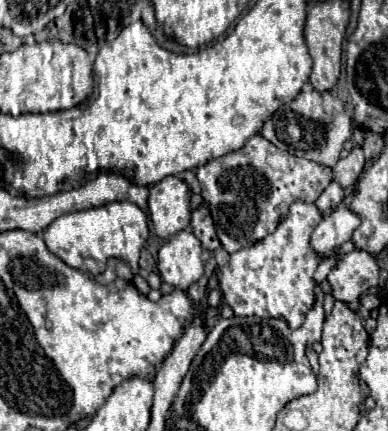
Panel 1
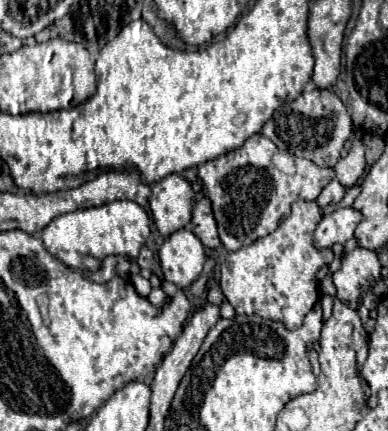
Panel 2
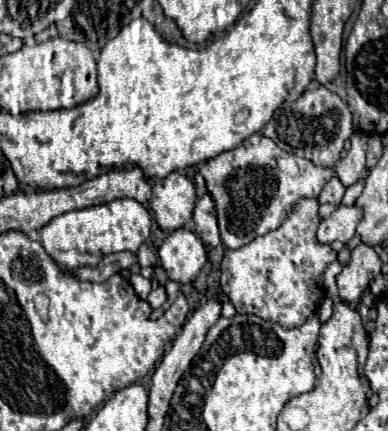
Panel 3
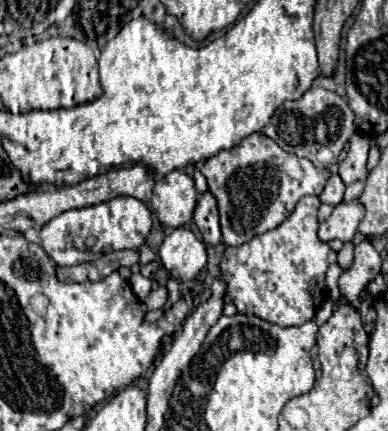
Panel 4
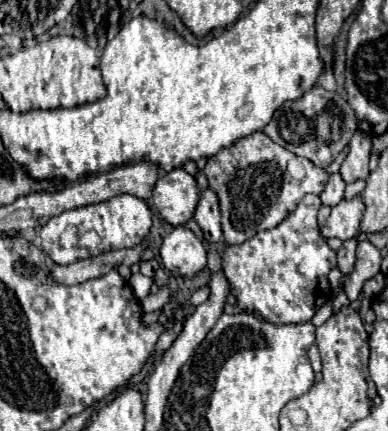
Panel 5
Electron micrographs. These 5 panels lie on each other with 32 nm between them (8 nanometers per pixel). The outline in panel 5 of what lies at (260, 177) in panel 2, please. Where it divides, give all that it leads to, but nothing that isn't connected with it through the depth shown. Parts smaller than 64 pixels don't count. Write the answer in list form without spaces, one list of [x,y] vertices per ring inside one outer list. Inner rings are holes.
[[[254,132],[206,160],[202,174],[208,178],[210,188],[220,200],[222,232],[226,244],[242,244],[256,232],[274,228],[296,210],[296,204],[306,194],[320,194],[324,190],[328,172],[320,166],[314,166],[306,158],[298,158],[298,164],[304,168],[304,176],[296,178],[294,174],[286,172],[286,166],[292,158],[292,152],[286,152],[264,132]]]

